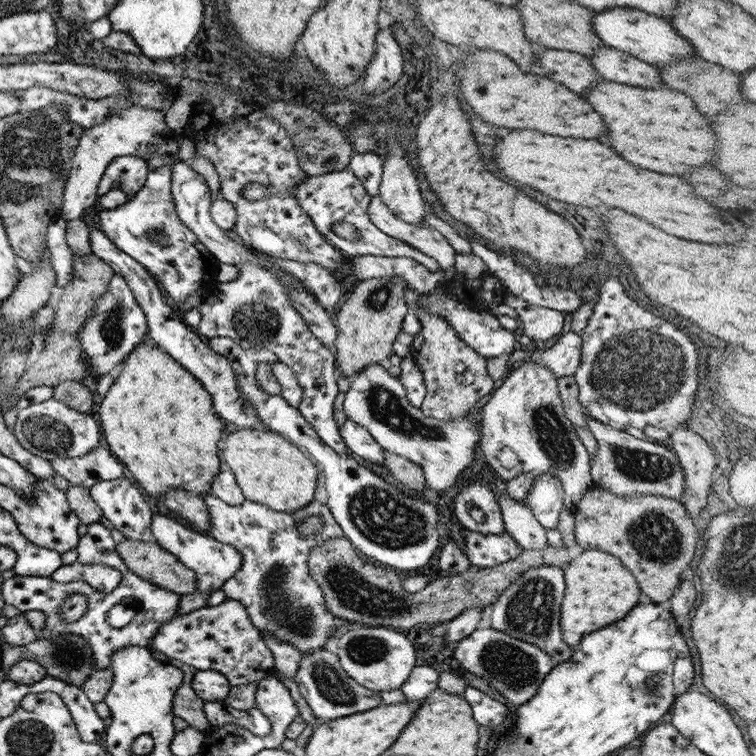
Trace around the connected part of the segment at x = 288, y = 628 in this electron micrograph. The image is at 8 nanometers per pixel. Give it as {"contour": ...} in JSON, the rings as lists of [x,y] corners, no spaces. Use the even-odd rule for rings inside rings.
{"contour":[[[211,494],[201,497],[209,512],[209,519],[211,519],[211,526],[205,534],[223,544],[230,544],[240,554],[239,570],[230,579],[227,579],[220,589],[227,599],[236,600],[245,607],[251,624],[260,630],[261,636],[263,633],[269,633],[284,643],[292,644],[303,656],[323,647],[330,637],[340,636],[348,631],[347,621],[338,616],[333,616],[327,610],[323,593],[308,572],[308,552],[330,538],[344,536],[341,527],[335,524],[331,511],[323,501],[313,498],[310,503],[307,503],[305,507],[298,508],[293,514],[285,514],[250,500],[244,500],[241,504],[233,506]],[[307,516],[319,516],[322,527],[314,534],[301,536],[296,528]]]}

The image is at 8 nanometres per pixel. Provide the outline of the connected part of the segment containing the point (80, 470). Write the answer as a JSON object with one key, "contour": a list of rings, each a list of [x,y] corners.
{"contour":[[[102,441],[83,456],[49,460],[54,474],[68,480],[70,485],[89,488],[96,482],[123,477],[125,467],[109,452]]]}

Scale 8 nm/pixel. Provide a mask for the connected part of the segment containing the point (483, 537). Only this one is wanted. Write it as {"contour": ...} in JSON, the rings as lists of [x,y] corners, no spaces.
{"contour":[[[461,525],[461,536],[468,564],[479,568],[491,568],[517,558],[522,548],[507,532],[501,535],[477,534]]]}

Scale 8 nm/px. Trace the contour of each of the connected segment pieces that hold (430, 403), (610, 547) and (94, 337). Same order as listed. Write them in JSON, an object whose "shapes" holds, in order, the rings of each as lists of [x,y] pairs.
{"shapes":[[[[417,306],[410,308],[410,312],[419,319],[420,329],[412,338],[409,356],[419,365],[426,389],[419,410],[423,416],[443,422],[463,418],[493,388],[494,381],[487,376],[486,359],[469,348],[444,318],[427,314]]],[[[593,486],[593,490],[599,494],[587,494],[573,506],[575,544],[583,550],[599,550],[618,558],[623,568],[634,576],[642,599],[652,603],[669,599],[683,574],[688,573],[689,562],[695,556],[697,542],[697,528],[691,523],[681,500],[657,495],[607,496],[605,489],[601,490],[601,487],[597,486]]],[[[113,274],[109,280],[107,290],[97,300],[93,314],[85,320],[78,332],[82,356],[85,356],[86,365],[90,372],[90,383],[98,378],[110,375],[109,371],[124,360],[139,343],[147,339],[148,326],[141,308],[135,303],[131,289],[122,277]]]]}

